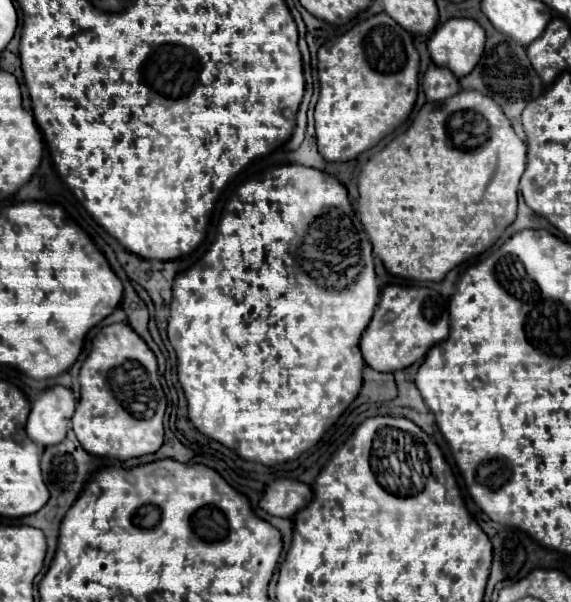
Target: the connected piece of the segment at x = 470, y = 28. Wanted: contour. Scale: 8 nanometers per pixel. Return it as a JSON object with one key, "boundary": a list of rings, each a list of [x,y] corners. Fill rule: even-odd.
{"boundary":[[[450,18],[428,40],[428,52],[436,66],[444,66],[462,78],[472,72],[484,52],[484,30],[476,20]]]}

